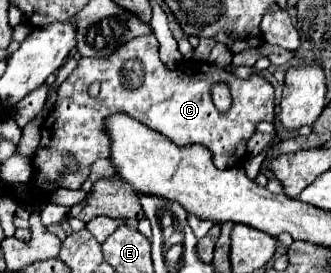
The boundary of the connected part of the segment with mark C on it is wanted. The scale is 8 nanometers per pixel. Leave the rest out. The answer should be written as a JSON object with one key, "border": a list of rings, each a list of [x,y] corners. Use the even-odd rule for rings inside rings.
{"border":[[[154,34],[132,38],[110,56],[80,58],[74,72],[66,82],[62,82],[56,104],[44,124],[50,138],[42,138],[32,156],[34,176],[26,186],[22,202],[28,202],[28,194],[30,202],[38,202],[42,196],[50,194],[50,186],[80,190],[90,176],[92,164],[100,158],[110,158],[110,136],[104,128],[110,114],[128,114],[144,126],[160,132],[176,146],[202,144],[212,152],[214,166],[218,170],[226,170],[242,164],[246,158],[246,142],[254,134],[256,124],[262,120],[274,122],[274,110],[274,88],[260,74],[252,74],[248,80],[242,80],[222,68],[196,60],[182,62],[176,70],[168,70],[158,58]],[[92,82],[102,84],[96,98],[88,94],[88,86]],[[218,82],[224,82],[230,88],[232,106],[228,112],[218,112],[210,102],[210,88]],[[64,156],[70,156],[76,168],[68,168],[64,164]]]}

